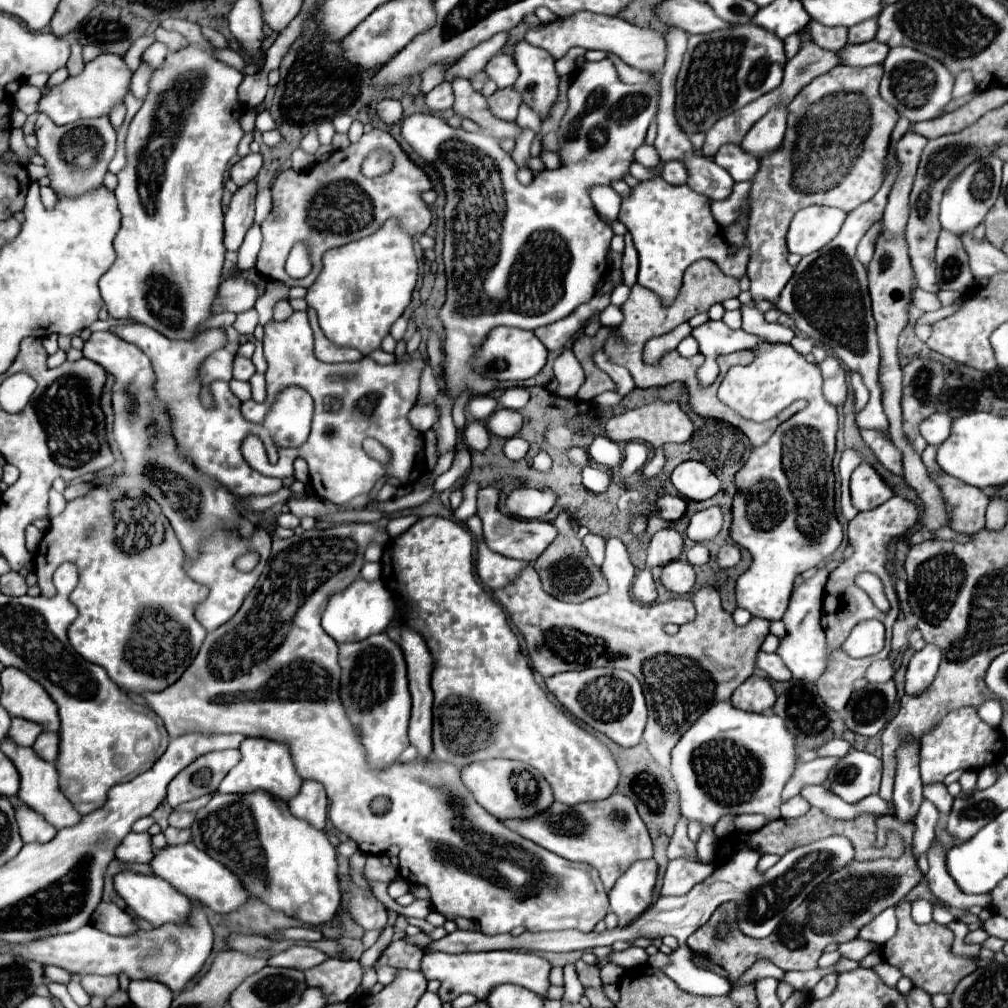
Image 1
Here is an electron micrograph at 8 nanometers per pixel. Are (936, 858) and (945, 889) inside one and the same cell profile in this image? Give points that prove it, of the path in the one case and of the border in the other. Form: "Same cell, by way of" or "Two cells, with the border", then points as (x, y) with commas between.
Same cell, by way of (939, 874)

